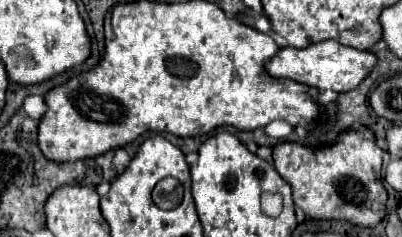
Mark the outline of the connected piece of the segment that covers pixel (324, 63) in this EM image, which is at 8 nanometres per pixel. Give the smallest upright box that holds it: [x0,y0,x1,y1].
[268,40,378,92]

